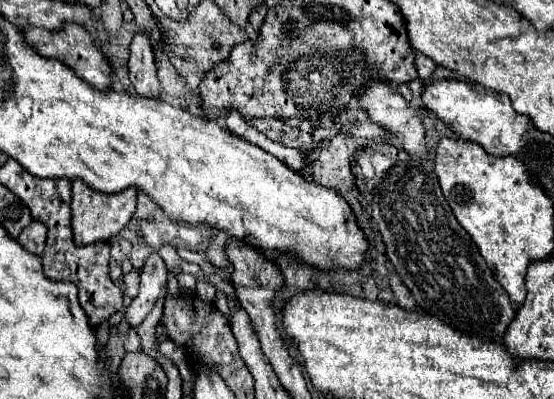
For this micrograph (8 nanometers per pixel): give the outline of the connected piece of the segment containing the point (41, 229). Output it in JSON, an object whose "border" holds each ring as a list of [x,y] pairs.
{"border":[[[31,222],[31,224],[17,236],[17,242],[19,242],[27,252],[41,256],[43,248],[45,248],[45,238],[47,238],[47,228],[45,228],[45,224]]]}

